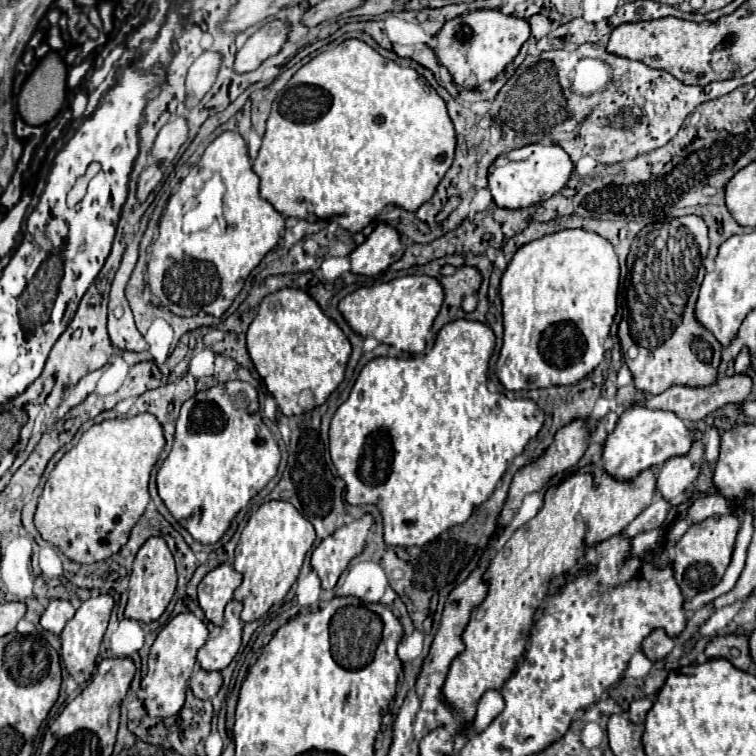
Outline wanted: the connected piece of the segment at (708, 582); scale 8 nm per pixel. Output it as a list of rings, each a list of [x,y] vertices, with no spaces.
[[[729,513],[729,515],[713,515],[705,519],[703,523],[695,523],[687,529],[687,533],[679,539],[675,545],[675,579],[683,591],[685,597],[695,597],[701,591],[707,591],[715,587],[725,569],[729,567],[733,547],[735,547],[735,537],[741,527],[741,521]]]

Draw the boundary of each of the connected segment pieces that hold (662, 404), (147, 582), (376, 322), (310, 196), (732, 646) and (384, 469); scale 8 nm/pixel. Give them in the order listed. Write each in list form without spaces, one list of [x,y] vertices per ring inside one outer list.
[[[733,373],[733,375],[725,375],[725,377],[717,377],[715,383],[707,385],[707,387],[669,387],[665,393],[655,395],[655,397],[647,397],[647,407],[649,409],[667,409],[673,411],[677,417],[681,417],[683,421],[699,421],[705,419],[707,415],[711,415],[715,409],[729,405],[729,403],[743,403],[747,399],[747,395],[751,393],[753,381],[747,373]]]
[[[151,537],[145,541],[145,545],[139,549],[133,571],[131,571],[131,581],[129,581],[129,601],[125,607],[125,617],[141,621],[141,623],[151,623],[159,619],[169,605],[173,593],[177,587],[177,573],[175,573],[175,561],[171,551],[167,549],[167,543],[163,537]]]
[[[405,275],[387,283],[361,287],[339,303],[339,311],[351,329],[363,337],[375,337],[379,343],[393,345],[407,353],[421,353],[427,333],[443,305],[443,285],[429,275]]]
[[[347,39],[335,49],[323,51],[317,57],[313,57],[307,65],[303,65],[285,85],[283,95],[273,101],[271,115],[267,119],[267,131],[263,135],[263,145],[259,149],[259,155],[253,163],[253,171],[261,179],[261,197],[267,199],[283,217],[297,217],[305,221],[313,219],[339,219],[341,227],[345,227],[351,233],[363,231],[387,205],[397,205],[407,211],[417,211],[423,203],[427,203],[437,189],[437,183],[443,179],[447,169],[451,167],[455,157],[456,133],[453,129],[453,123],[447,115],[445,101],[437,95],[437,91],[411,67],[401,67],[399,63],[385,59],[379,55],[373,47],[359,39]]]
[[[723,635],[715,637],[707,647],[705,647],[707,659],[727,659],[733,667],[747,671],[751,665],[749,657],[749,643],[745,635]]]
[[[457,319],[453,323],[447,323],[439,331],[433,349],[425,355],[403,357],[403,359],[401,357],[377,357],[377,359],[369,361],[363,367],[363,371],[359,373],[349,399],[337,409],[335,417],[331,419],[329,451],[331,451],[331,459],[333,459],[333,465],[337,467],[339,477],[347,483],[345,497],[351,505],[371,503],[381,511],[387,545],[425,545],[425,543],[437,539],[449,527],[465,523],[471,517],[471,513],[475,511],[475,507],[479,507],[493,495],[497,483],[505,475],[511,461],[523,453],[529,439],[533,439],[539,433],[539,429],[543,427],[545,413],[541,411],[541,407],[537,403],[533,403],[531,399],[513,399],[511,401],[503,393],[491,393],[487,389],[487,371],[489,371],[489,359],[493,355],[493,349],[495,349],[495,335],[489,325],[479,323],[479,321],[467,321],[467,319]]]

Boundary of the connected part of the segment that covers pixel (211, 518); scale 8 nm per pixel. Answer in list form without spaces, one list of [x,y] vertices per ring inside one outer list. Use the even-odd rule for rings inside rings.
[[[245,381],[219,383],[187,399],[177,419],[175,443],[169,457],[157,471],[157,489],[171,515],[199,543],[217,543],[229,529],[233,517],[275,477],[279,447],[259,413],[257,389]]]

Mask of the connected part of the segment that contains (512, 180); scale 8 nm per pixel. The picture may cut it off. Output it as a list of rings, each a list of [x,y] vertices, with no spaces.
[[[533,143],[521,149],[513,149],[493,161],[493,165],[489,167],[489,191],[497,207],[503,209],[531,207],[559,193],[567,183],[571,171],[573,163],[561,147]]]

